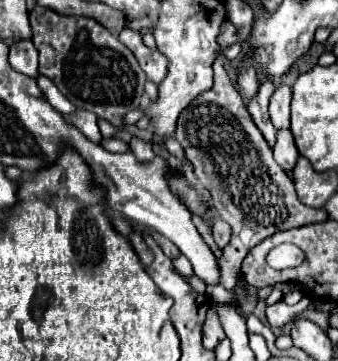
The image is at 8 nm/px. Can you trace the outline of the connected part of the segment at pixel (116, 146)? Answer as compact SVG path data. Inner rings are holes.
M109 138L109 140L103 140L103 144L101 144L105 150L109 150L109 152L119 152L119 154L123 154L123 152L129 152L131 148L129 148L129 144L127 142L123 142L123 140L119 140L119 138Z

